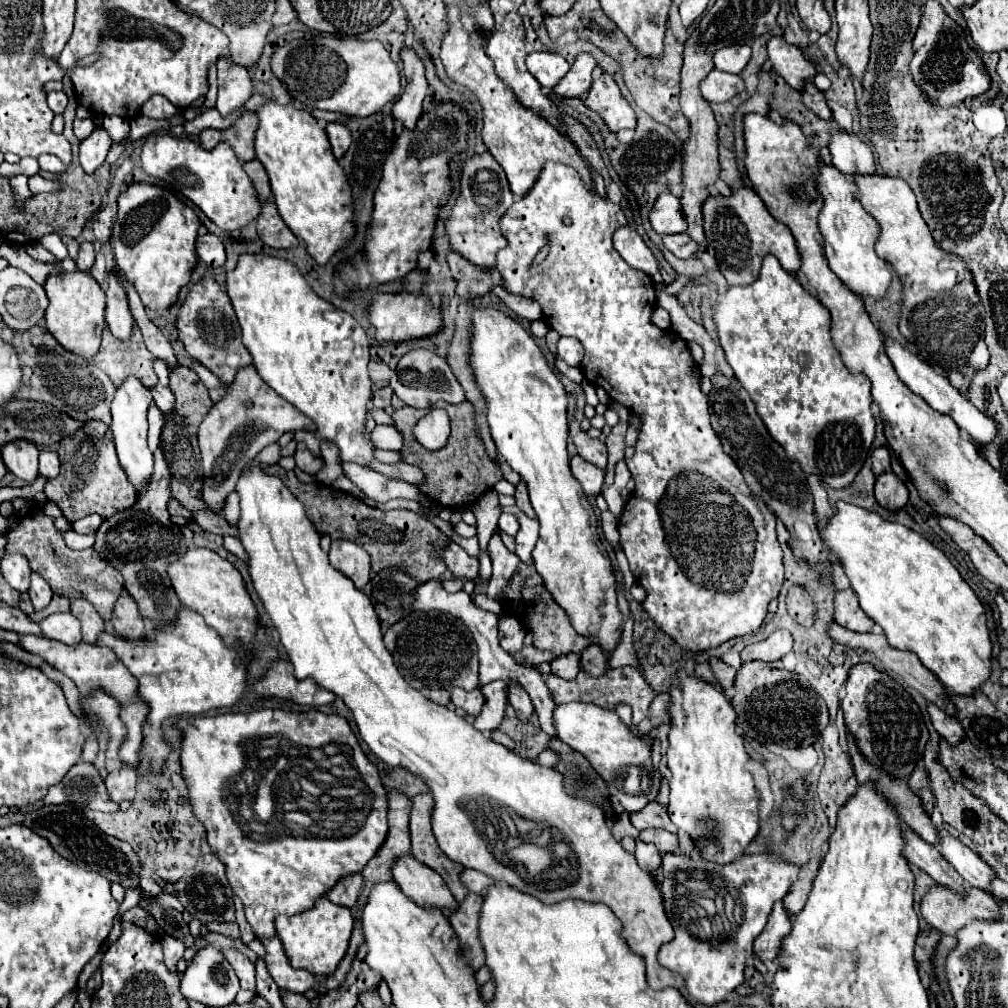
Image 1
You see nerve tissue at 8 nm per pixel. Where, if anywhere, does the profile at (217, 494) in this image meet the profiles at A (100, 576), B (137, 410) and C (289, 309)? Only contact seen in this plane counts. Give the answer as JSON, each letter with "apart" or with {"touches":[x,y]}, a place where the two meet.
{"A":"apart","B":"apart","C":{"touches":[284,398]}}

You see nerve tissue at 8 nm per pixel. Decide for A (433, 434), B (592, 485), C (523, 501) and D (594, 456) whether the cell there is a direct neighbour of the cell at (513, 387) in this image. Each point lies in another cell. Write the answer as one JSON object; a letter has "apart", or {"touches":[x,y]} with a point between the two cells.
{"A":"apart","B":{"touches":[576,478]},"C":{"touches":[529,497]},"D":{"touches":[567,429]}}

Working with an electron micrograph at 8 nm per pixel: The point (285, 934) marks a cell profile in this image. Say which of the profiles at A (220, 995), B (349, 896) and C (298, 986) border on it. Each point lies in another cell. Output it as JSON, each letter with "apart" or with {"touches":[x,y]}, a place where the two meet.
{"A":"apart","B":{"touches":[338,904]},"C":{"touches":[288,958]}}

